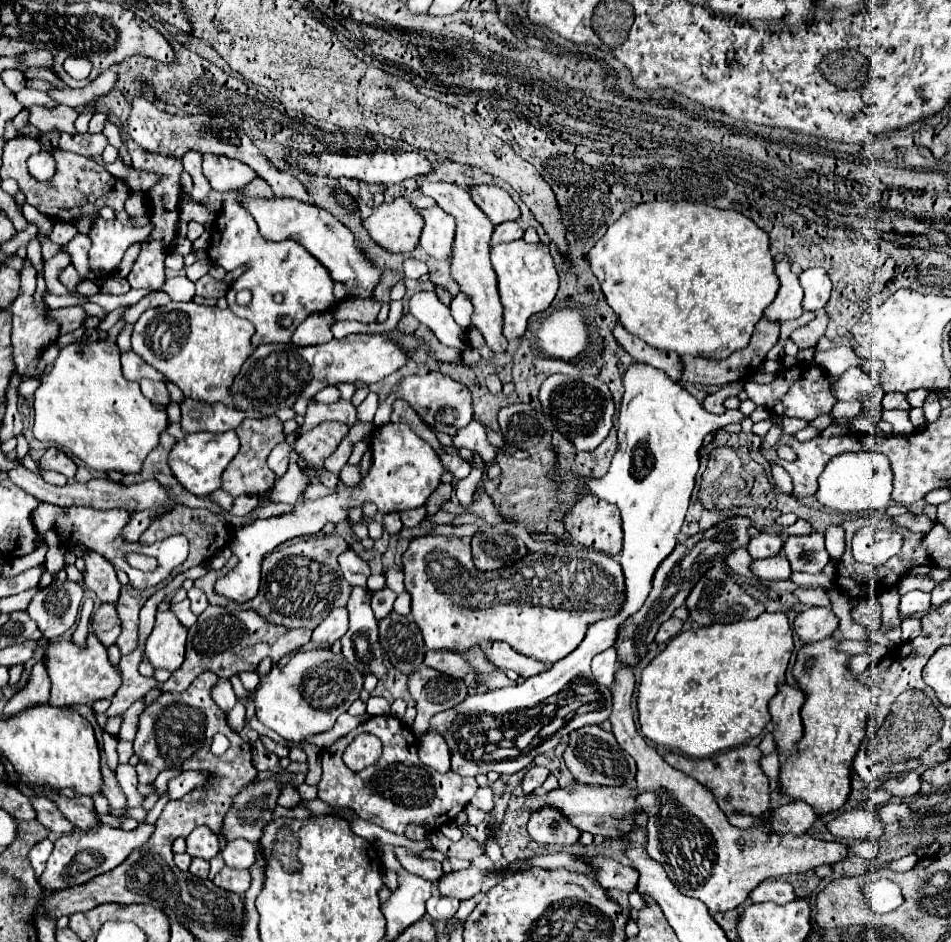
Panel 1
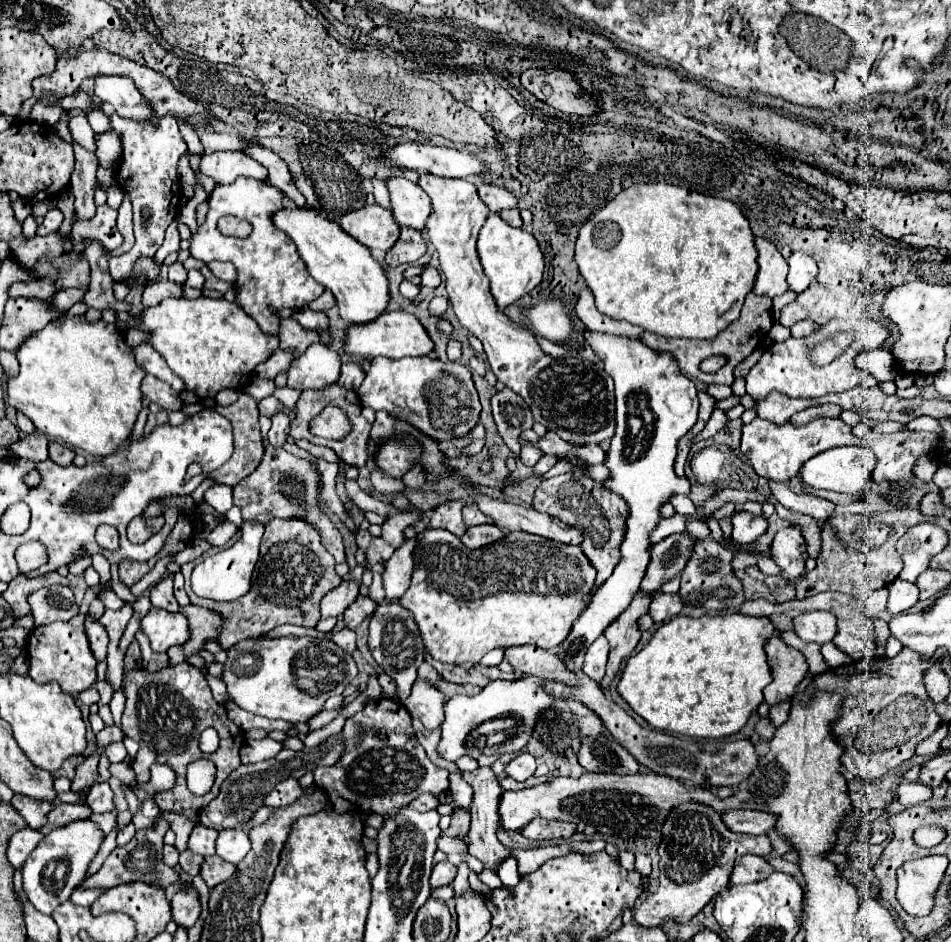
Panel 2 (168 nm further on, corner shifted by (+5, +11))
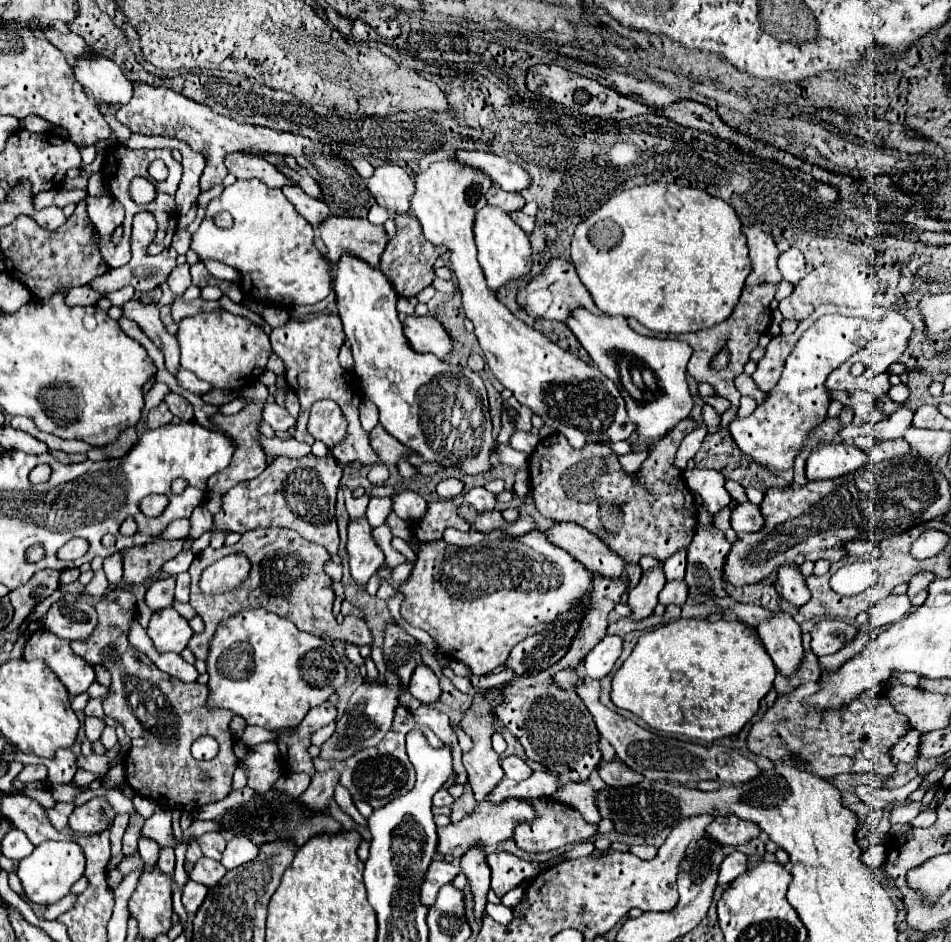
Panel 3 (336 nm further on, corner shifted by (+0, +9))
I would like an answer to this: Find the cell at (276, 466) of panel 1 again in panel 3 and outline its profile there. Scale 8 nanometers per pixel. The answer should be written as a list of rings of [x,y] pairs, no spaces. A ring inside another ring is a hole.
[[[266,404],[264,408],[262,408],[262,420],[266,420],[272,428],[274,428],[274,432],[286,432],[288,428],[292,428],[294,426],[294,418],[290,416],[290,412],[284,408],[284,406],[280,406],[280,404]]]

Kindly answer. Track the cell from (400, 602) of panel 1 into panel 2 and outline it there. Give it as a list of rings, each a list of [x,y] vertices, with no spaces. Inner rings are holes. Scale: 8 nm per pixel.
[[[407,528],[405,530],[405,544],[393,552],[393,556],[387,560],[385,574],[383,574],[383,584],[387,598],[393,602],[399,602],[401,596],[407,592],[409,582],[411,582],[411,572],[413,572],[413,546],[415,546],[415,530]]]

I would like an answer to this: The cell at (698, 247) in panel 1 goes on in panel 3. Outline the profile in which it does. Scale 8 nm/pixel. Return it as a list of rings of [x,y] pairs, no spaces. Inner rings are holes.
[[[654,182],[648,184],[648,186],[634,186],[630,190],[624,190],[618,196],[610,198],[606,204],[602,204],[586,220],[582,220],[576,226],[576,232],[574,232],[574,238],[572,238],[572,262],[574,262],[574,268],[576,268],[582,284],[590,292],[594,304],[598,306],[598,310],[602,310],[608,316],[624,316],[624,318],[632,316],[640,324],[644,324],[646,328],[650,328],[654,332],[674,332],[674,334],[698,332],[702,328],[712,328],[712,326],[724,322],[730,316],[730,312],[734,310],[734,306],[738,304],[744,280],[752,272],[752,262],[748,258],[746,236],[740,230],[740,220],[738,220],[734,208],[730,204],[726,204],[724,200],[714,198],[714,196],[702,192],[702,190],[682,188],[682,186],[676,186],[674,183],[663,182]]]

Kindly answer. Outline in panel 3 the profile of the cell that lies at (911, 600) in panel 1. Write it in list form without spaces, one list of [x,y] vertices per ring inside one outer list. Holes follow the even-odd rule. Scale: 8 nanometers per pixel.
[[[906,594],[900,596],[886,596],[882,598],[882,602],[876,602],[868,614],[870,614],[870,624],[874,628],[882,628],[882,626],[890,626],[898,620],[902,620],[908,612],[912,610],[912,604],[908,600]]]

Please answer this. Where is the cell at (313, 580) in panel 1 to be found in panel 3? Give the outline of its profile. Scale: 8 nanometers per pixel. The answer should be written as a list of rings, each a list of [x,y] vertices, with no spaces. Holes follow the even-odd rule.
[[[258,528],[242,534],[242,540],[234,546],[223,545],[220,550],[206,548],[200,552],[194,562],[190,564],[190,576],[192,576],[192,592],[190,592],[190,606],[196,610],[196,614],[202,616],[204,620],[204,632],[194,634],[188,642],[188,648],[196,656],[196,660],[206,660],[208,656],[208,646],[214,636],[216,626],[220,624],[222,618],[228,618],[230,614],[240,612],[240,608],[264,608],[268,612],[274,612],[282,618],[288,618],[296,624],[298,630],[310,632],[310,634],[330,634],[336,640],[348,640],[356,646],[372,644],[372,632],[368,630],[363,619],[355,616],[347,616],[343,623],[339,624],[332,614],[332,602],[334,602],[334,592],[330,588],[332,580],[324,572],[324,562],[330,560],[330,554],[324,550],[324,546],[318,546],[314,542],[304,540],[298,536],[294,530],[288,528]],[[230,554],[246,554],[250,560],[250,574],[242,586],[228,590],[226,594],[210,596],[202,594],[198,580],[204,568],[214,564],[216,560],[230,556]]]

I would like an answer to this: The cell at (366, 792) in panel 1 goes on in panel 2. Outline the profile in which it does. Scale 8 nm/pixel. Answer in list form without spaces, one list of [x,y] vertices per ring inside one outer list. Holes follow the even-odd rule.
[[[379,700],[367,704],[361,712],[347,718],[341,731],[347,738],[341,760],[333,766],[315,768],[315,784],[327,792],[335,812],[375,812],[393,816],[397,808],[407,806],[419,794],[441,796],[449,790],[449,772],[437,768],[425,754],[411,728],[411,716],[401,702]],[[383,734],[383,738],[381,738]],[[353,736],[365,736],[365,742],[353,746]]]

